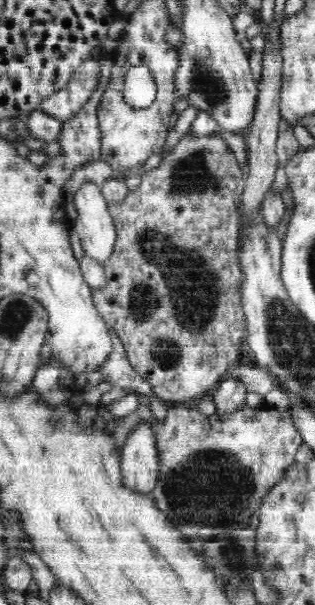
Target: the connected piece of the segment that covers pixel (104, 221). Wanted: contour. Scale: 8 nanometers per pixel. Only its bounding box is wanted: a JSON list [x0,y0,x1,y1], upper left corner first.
[72,183,117,266]

